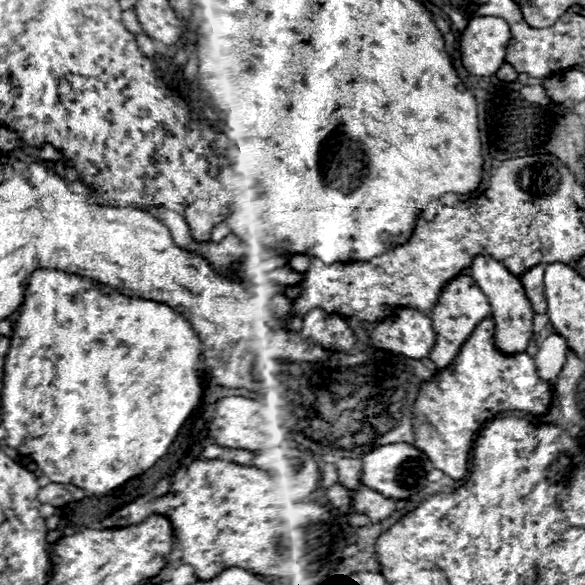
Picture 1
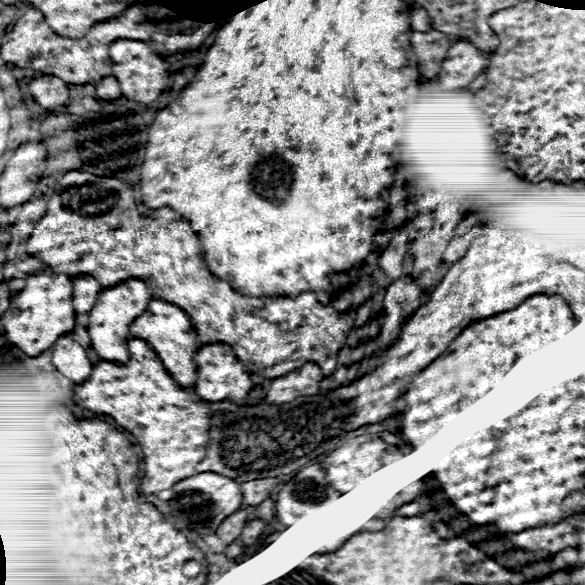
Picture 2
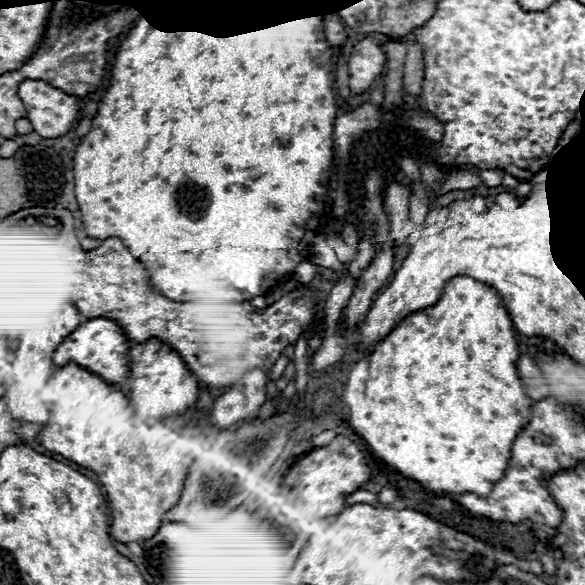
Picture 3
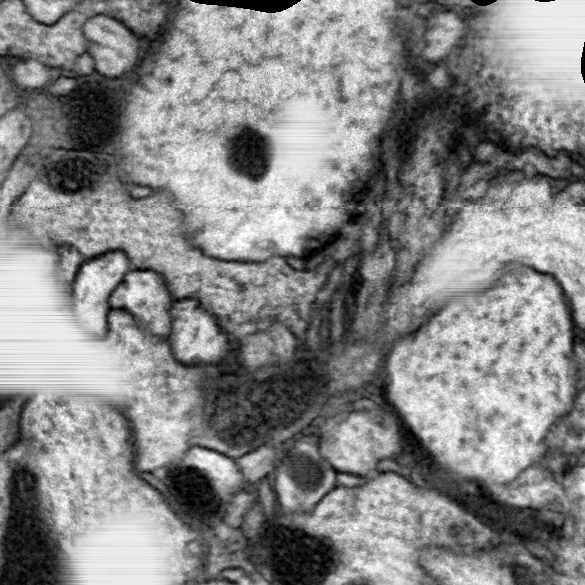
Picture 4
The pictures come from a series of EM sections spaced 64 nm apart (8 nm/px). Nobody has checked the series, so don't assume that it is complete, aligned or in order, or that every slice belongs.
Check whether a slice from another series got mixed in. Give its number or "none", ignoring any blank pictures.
none

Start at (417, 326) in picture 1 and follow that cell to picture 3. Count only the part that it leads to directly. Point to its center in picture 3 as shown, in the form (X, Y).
(160, 383)

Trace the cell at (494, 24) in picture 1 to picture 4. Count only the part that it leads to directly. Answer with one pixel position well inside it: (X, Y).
(116, 50)

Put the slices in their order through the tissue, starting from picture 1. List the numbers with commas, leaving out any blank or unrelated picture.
1, 2, 4, 3

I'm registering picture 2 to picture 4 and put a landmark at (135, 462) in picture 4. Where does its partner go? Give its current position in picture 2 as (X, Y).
(144, 485)

